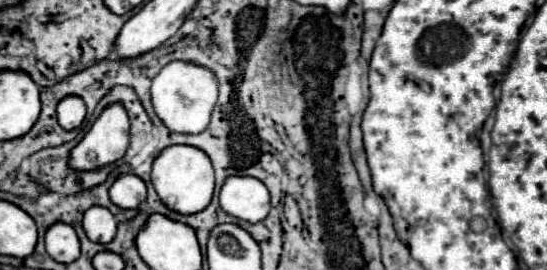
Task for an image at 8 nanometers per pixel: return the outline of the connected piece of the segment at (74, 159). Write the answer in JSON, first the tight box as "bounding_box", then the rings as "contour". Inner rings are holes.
{"bounding_box":[70,104,130,170],"contour":[[[108,104],[88,134],[70,152],[70,166],[76,170],[94,170],[116,162],[128,148],[128,132],[130,118],[124,104]]]}

